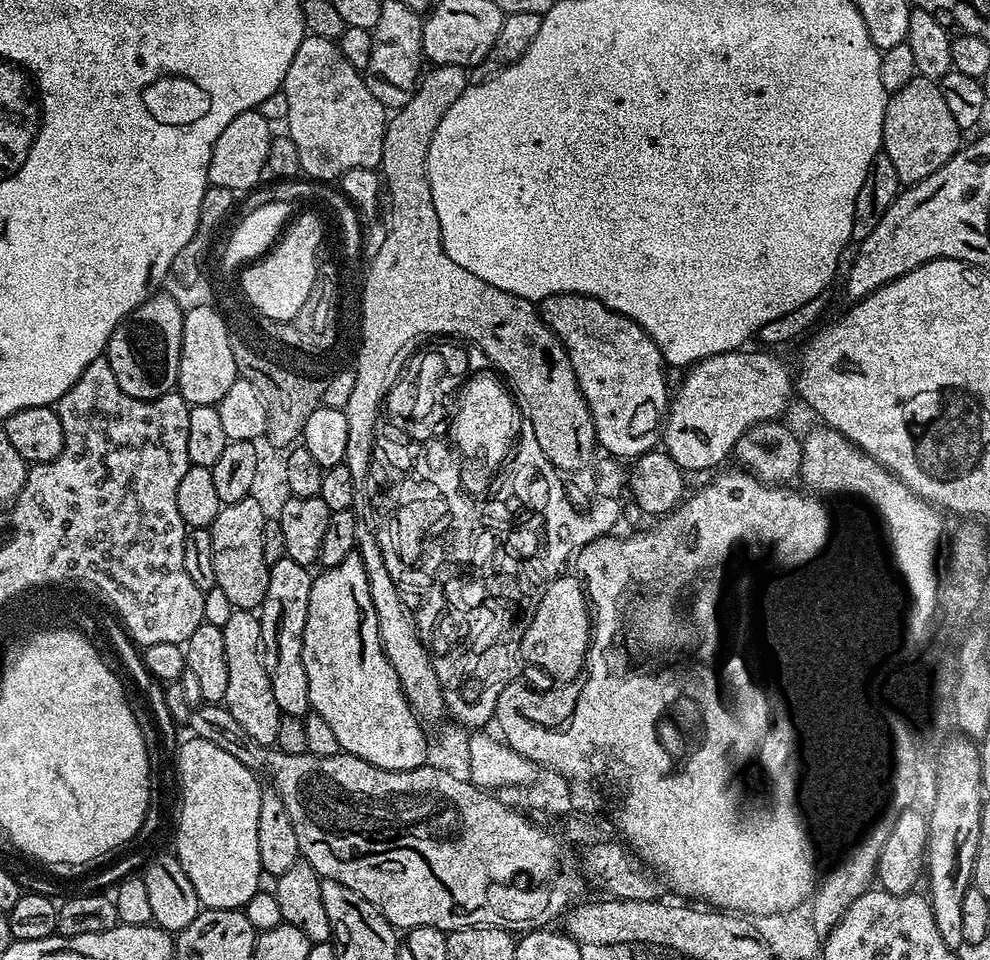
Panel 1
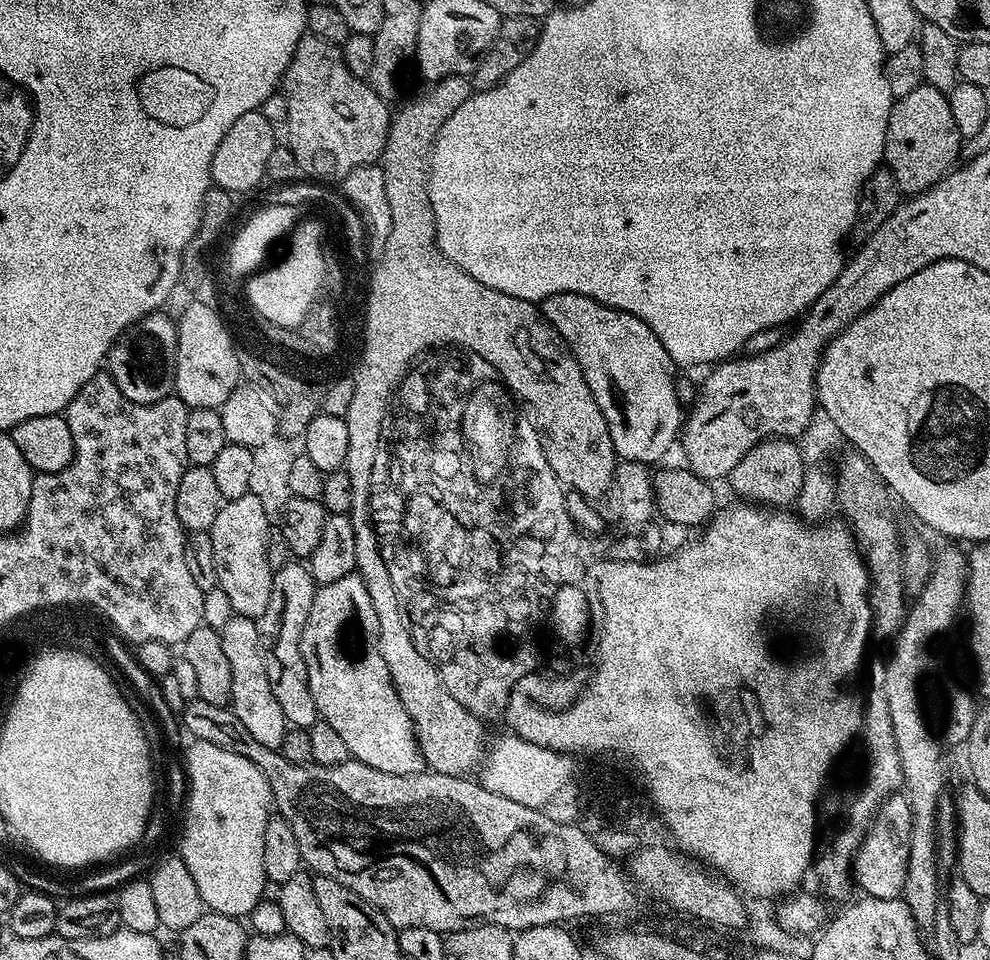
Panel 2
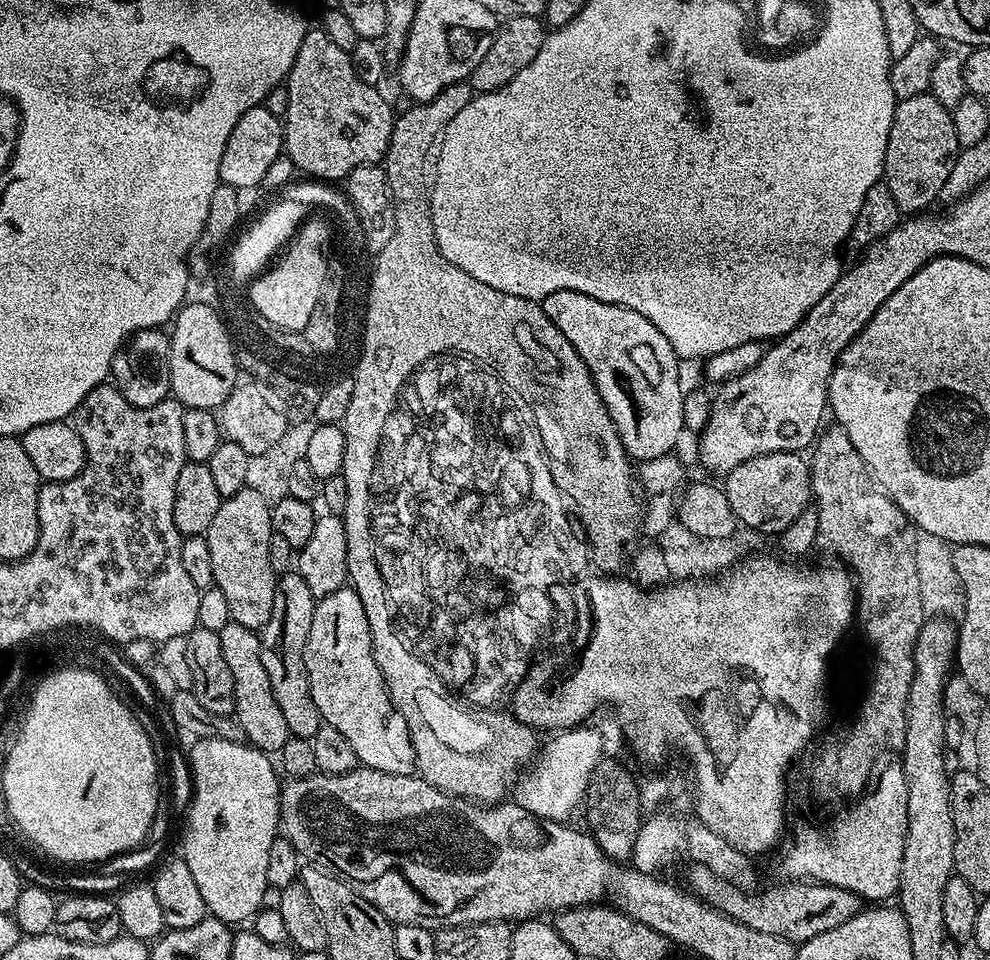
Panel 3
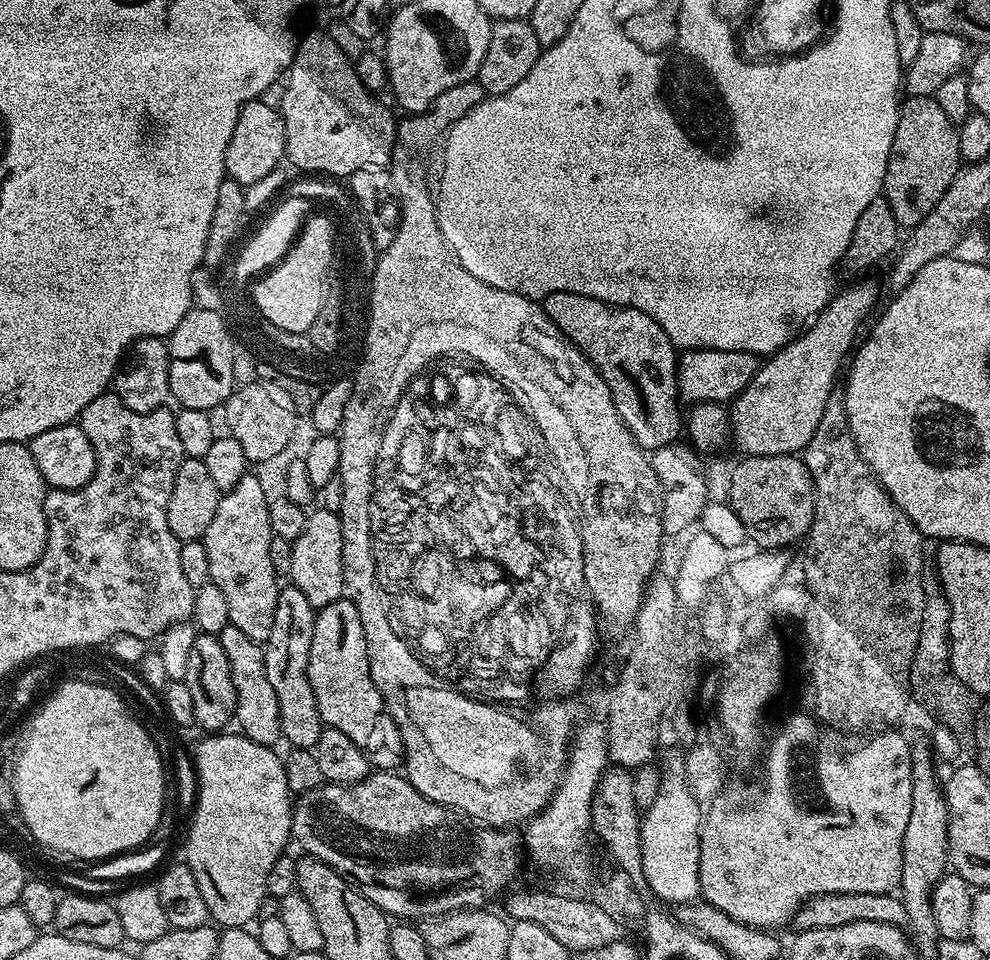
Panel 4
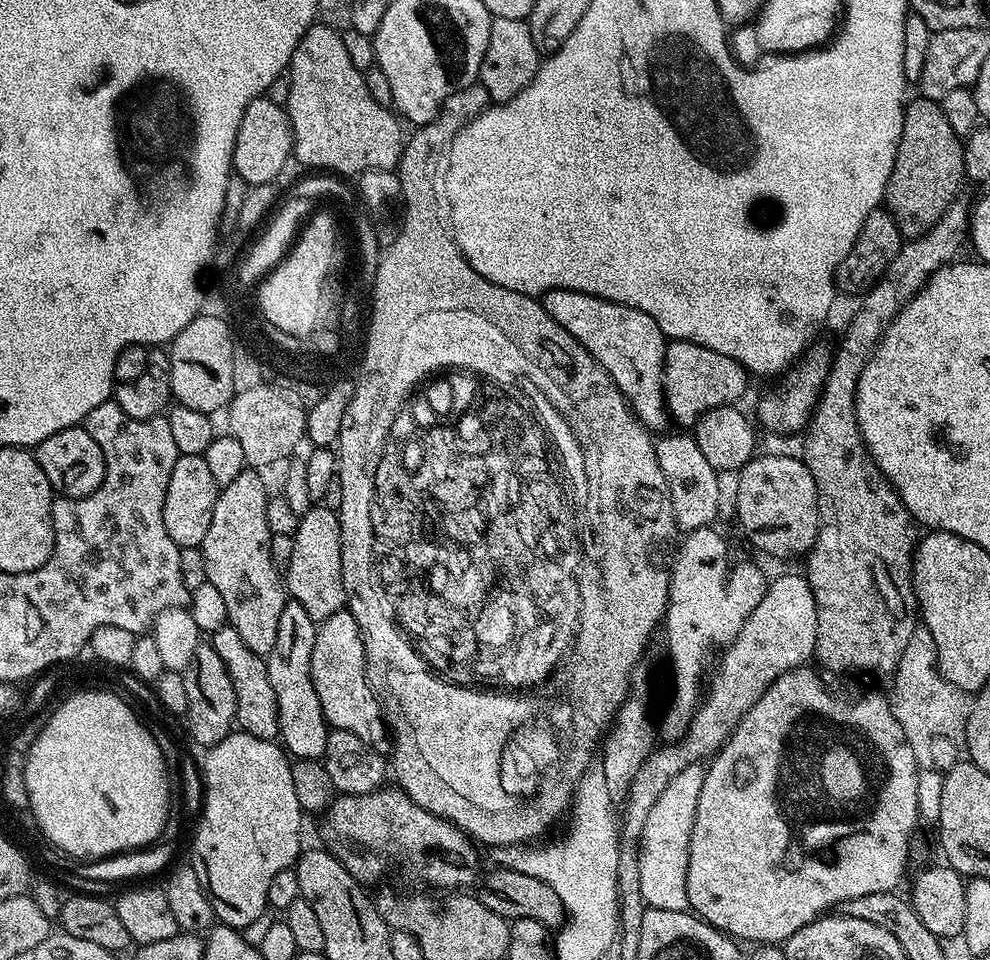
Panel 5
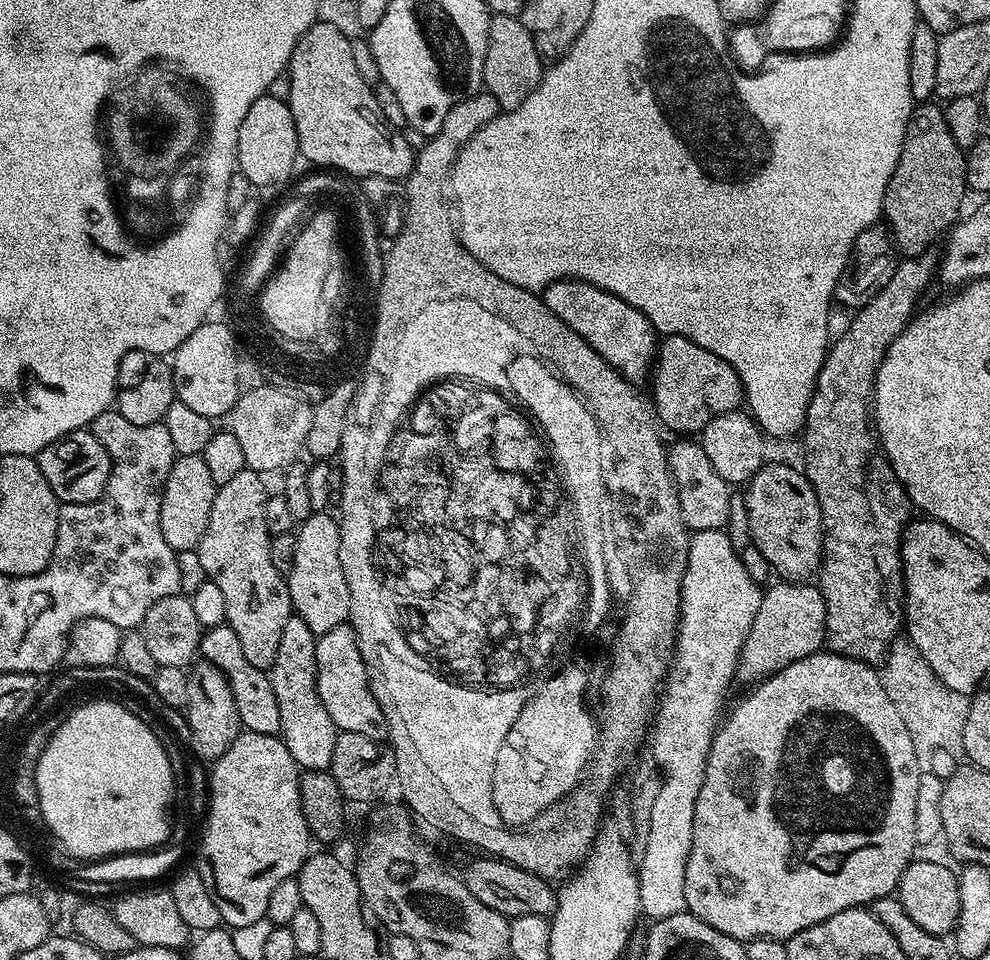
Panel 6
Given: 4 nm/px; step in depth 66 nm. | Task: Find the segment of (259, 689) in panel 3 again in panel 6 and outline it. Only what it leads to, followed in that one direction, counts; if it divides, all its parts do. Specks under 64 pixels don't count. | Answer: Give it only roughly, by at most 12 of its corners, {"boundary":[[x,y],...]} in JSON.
{"boundary":[[227,623],[198,652],[230,682],[241,729],[280,731],[271,675],[248,661]]}

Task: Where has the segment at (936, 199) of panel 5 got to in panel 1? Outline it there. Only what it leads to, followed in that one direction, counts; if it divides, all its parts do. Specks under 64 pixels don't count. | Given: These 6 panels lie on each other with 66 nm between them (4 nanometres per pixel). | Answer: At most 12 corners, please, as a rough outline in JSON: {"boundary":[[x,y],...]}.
{"boundary":[[939,83],[889,95],[882,151],[904,186],[962,147]]}

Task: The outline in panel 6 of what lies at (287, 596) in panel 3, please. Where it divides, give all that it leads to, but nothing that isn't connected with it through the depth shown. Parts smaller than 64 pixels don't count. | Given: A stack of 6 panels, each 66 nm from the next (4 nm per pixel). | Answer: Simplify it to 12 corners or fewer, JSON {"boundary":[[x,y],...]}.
{"boundary":[[294,614],[270,669],[278,735],[303,771],[331,769],[316,637]]}

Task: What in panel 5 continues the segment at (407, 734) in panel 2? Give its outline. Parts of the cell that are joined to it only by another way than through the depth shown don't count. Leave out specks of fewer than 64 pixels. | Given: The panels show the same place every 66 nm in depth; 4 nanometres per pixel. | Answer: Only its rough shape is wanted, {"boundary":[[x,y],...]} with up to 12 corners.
{"boundary":[[352,612],[319,621],[310,666],[322,714],[389,739]]}

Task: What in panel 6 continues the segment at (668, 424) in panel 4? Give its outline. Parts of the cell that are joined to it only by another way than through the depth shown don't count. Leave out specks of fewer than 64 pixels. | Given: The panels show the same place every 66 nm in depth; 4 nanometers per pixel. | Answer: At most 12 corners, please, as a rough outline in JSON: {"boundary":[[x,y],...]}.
{"boundary":[[585,280],[543,288],[550,311],[629,382],[649,379],[658,333]]}

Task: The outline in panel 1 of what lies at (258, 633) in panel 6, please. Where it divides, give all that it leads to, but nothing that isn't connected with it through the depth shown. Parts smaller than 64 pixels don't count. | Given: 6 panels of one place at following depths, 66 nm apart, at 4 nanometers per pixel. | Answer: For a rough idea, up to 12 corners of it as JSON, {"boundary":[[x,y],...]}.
{"boundary":[[250,495],[223,505],[210,531],[216,587],[256,610],[270,566],[265,519]]}

